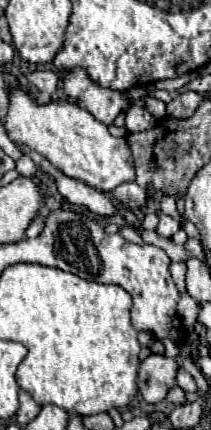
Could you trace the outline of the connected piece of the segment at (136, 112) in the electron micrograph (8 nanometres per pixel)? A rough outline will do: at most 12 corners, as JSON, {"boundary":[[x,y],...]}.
{"boundary":[[138,105],[126,115],[130,133],[148,131],[156,125],[146,109]]}

